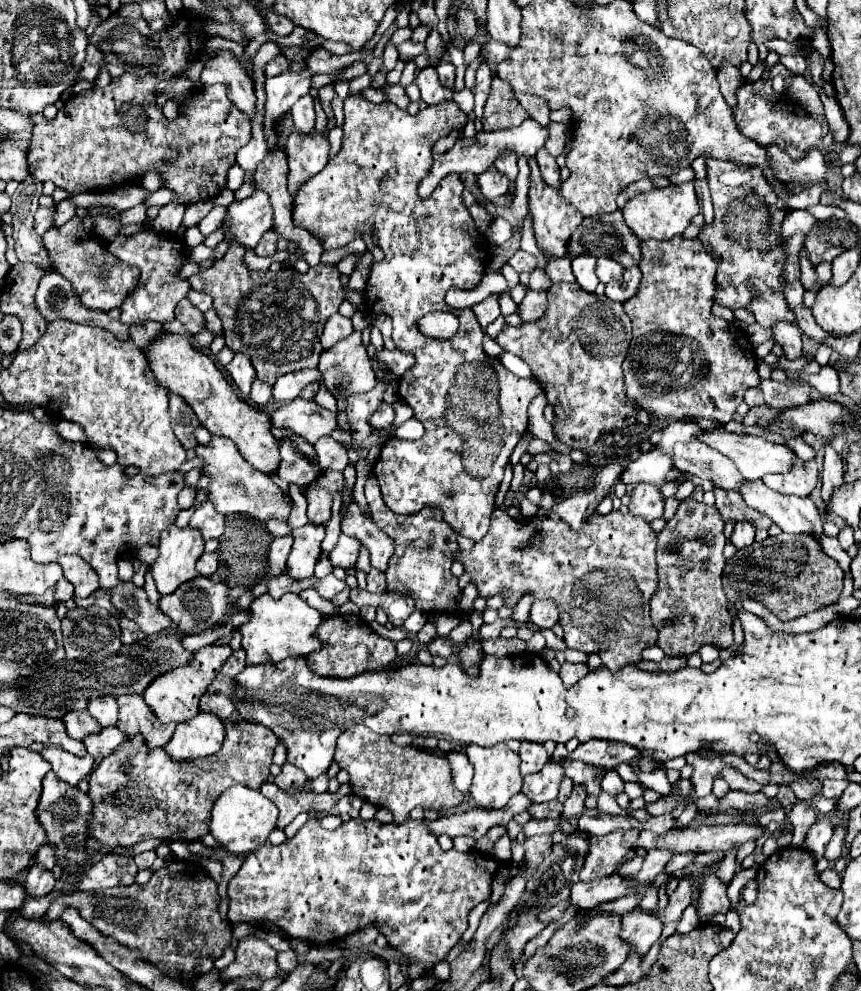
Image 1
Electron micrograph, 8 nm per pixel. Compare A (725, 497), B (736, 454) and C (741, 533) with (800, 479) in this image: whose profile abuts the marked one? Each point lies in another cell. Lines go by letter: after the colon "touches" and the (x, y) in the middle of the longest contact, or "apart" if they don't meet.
A: apart
B: touches (780, 473)
C: apart

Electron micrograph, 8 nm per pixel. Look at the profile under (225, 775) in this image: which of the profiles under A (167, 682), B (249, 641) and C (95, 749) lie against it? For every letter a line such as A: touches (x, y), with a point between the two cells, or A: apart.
A: touches (212, 681)
B: touches (245, 655)
C: touches (113, 752)

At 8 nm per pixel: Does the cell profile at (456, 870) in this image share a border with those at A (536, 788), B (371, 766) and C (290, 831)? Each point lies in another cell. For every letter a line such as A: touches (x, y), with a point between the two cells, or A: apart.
A: apart
B: touches (401, 822)
C: touches (298, 830)

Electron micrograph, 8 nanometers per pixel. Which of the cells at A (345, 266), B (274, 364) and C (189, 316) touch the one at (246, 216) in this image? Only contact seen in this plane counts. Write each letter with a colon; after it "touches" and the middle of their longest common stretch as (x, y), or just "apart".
A: apart
B: touches (240, 243)
C: apart

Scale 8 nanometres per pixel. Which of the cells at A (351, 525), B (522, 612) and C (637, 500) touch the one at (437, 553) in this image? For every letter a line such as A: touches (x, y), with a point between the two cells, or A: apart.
A: touches (384, 532)
B: apart
C: apart

